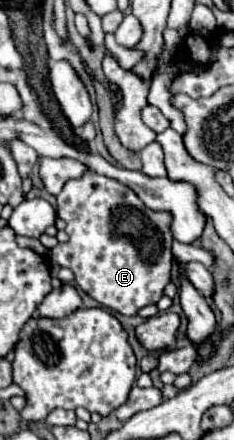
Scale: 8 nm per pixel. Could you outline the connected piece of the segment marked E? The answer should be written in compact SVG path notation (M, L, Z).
M87 171L81 179L69 181L69 183L63 187L61 195L57 195L57 217L61 217L61 219L67 223L65 233L69 235L69 241L67 241L67 243L59 243L55 249L51 249L51 259L57 261L61 267L71 269L73 275L75 275L75 283L77 283L77 285L81 287L81 291L85 291L91 299L95 299L97 303L101 303L101 305L105 305L105 307L121 313L121 315L137 315L139 309L143 309L143 307L147 307L147 305L155 305L155 303L165 295L163 291L165 291L165 285L171 281L171 265L173 265L173 255L171 255L173 235L171 235L171 231L169 231L169 215L157 213L157 211L145 207L145 205L141 203L141 199L137 199L135 191L129 189L129 187L125 187L125 185L119 183L117 179L99 175L99 173L95 173L95 171Z

